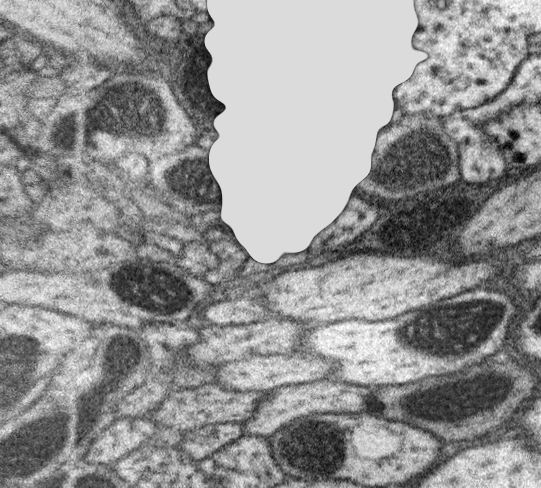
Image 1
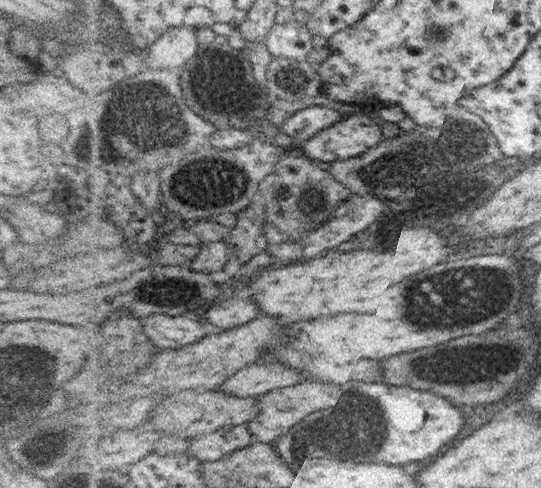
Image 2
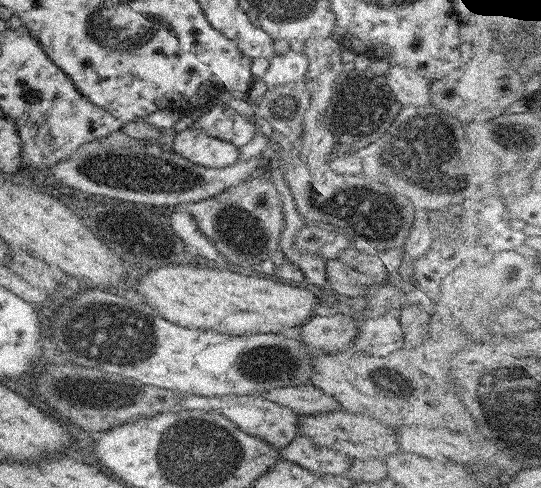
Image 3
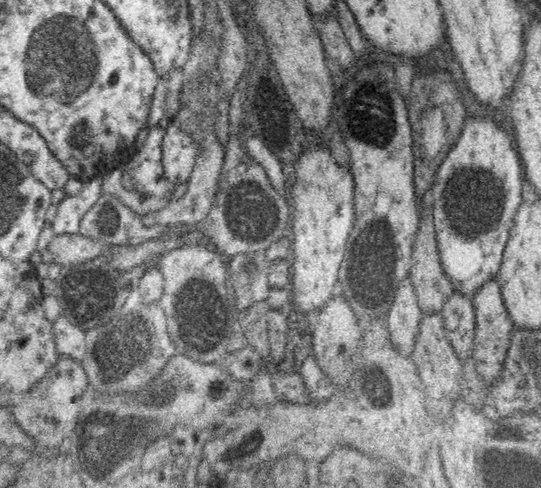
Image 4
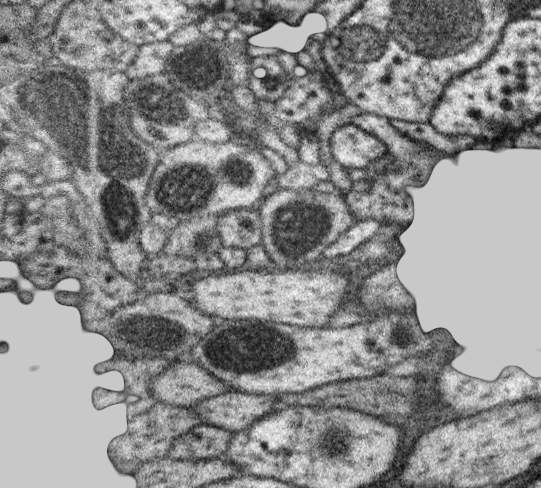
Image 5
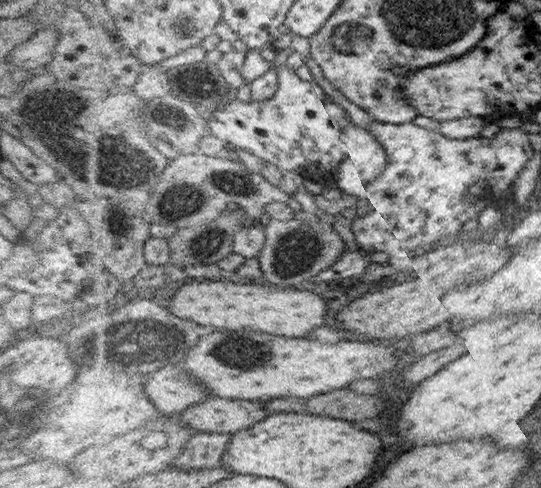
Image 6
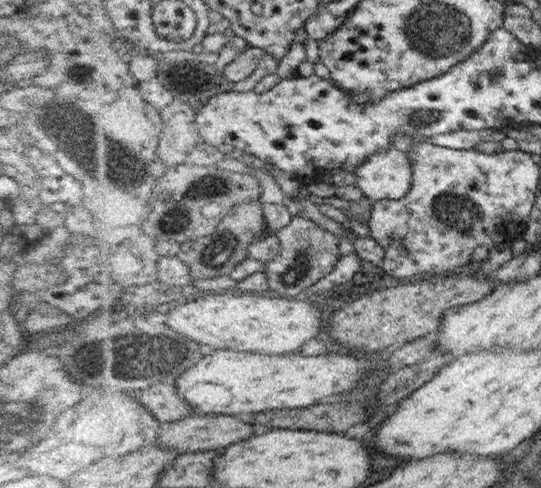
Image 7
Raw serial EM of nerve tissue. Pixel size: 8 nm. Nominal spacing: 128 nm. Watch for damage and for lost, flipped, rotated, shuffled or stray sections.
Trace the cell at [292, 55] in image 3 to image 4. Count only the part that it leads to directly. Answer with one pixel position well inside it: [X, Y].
[69, 215]

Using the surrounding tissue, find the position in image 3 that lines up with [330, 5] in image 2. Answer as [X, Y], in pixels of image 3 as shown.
[247, 16]

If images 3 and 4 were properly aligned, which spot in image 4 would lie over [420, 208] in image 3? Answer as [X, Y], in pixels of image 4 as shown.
[180, 362]

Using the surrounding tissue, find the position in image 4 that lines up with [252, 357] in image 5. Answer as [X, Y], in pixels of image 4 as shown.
[381, 273]

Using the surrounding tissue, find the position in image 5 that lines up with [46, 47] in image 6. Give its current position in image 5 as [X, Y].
[43, 33]

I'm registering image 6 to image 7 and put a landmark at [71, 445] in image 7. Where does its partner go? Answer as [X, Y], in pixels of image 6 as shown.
[57, 437]

